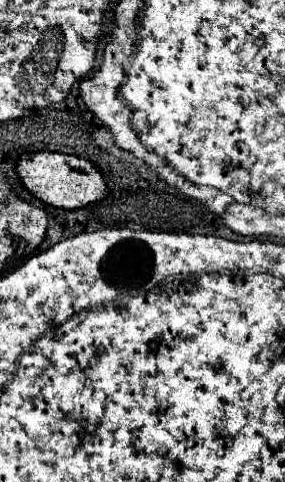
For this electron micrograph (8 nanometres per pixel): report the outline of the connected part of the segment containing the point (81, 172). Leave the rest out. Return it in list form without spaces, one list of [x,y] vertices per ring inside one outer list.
[[[29,153],[23,155],[17,163],[17,173],[23,181],[23,185],[43,203],[61,207],[61,209],[81,209],[91,203],[103,201],[109,197],[109,187],[107,179],[101,173],[97,165],[83,157],[75,155],[63,155],[63,153]]]

